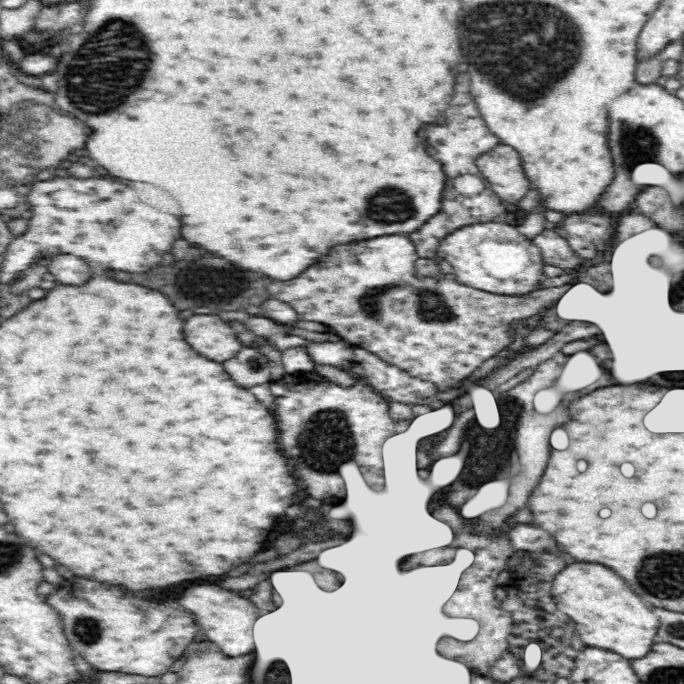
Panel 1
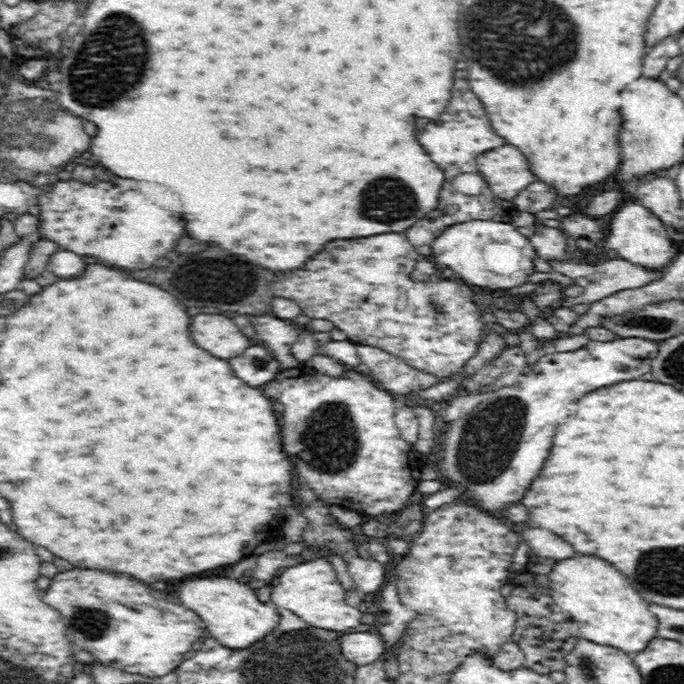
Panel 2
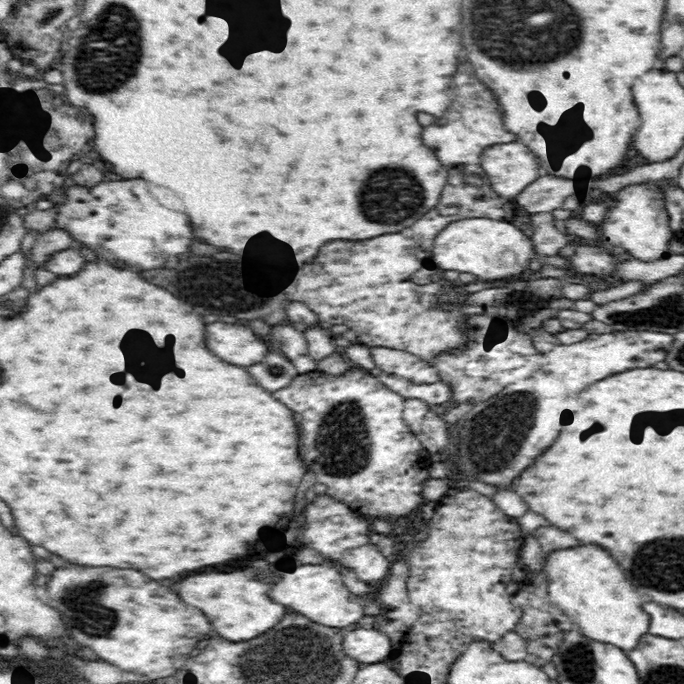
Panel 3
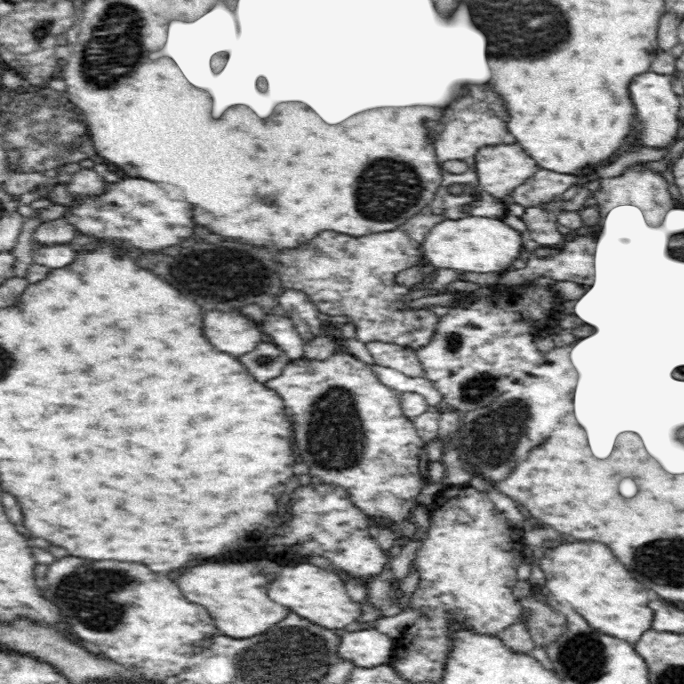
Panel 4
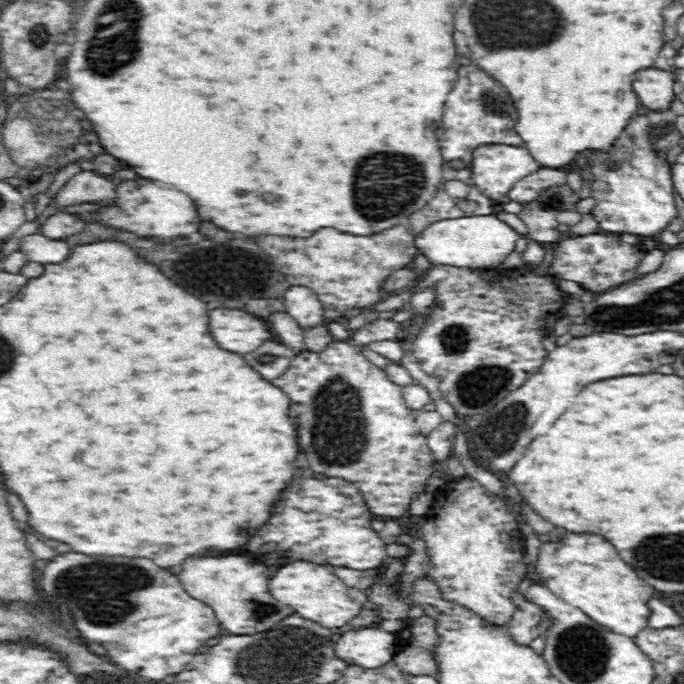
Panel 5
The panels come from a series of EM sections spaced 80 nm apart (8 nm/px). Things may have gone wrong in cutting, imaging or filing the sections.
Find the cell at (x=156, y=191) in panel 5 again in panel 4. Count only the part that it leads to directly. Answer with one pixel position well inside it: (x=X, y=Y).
(x=136, y=214)

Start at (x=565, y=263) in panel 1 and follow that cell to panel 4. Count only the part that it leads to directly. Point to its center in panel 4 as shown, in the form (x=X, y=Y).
(x=542, y=221)

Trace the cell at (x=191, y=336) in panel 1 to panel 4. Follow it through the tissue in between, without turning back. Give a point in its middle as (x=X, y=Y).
(x=234, y=335)

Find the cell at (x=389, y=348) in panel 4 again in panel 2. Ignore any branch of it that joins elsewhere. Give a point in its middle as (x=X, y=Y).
(x=394, y=374)

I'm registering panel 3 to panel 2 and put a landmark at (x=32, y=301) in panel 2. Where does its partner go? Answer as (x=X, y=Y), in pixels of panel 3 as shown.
(x=33, y=305)

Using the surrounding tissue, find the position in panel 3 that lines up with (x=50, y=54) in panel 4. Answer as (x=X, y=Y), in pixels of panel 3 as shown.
(x=51, y=46)

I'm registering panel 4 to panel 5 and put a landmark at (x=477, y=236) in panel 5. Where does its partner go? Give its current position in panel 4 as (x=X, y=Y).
(x=477, y=236)

